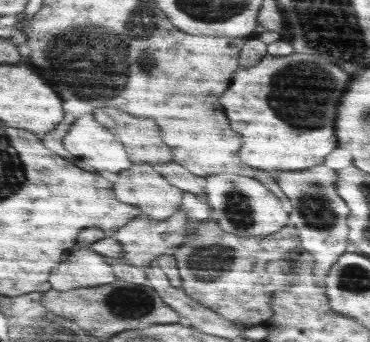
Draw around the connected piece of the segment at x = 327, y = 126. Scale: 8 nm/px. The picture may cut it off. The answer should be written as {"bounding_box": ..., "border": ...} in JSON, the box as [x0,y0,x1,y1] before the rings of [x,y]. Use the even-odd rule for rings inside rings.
{"bounding_box":[220,53,351,176],"border":[[[266,53],[254,66],[238,67],[232,76],[230,90],[220,98],[230,126],[242,136],[240,158],[252,168],[260,168],[274,176],[280,170],[304,170],[312,168],[336,148],[334,122],[336,108],[351,79],[345,70],[326,62],[324,58],[310,54],[294,53],[290,56],[272,56]]]}

